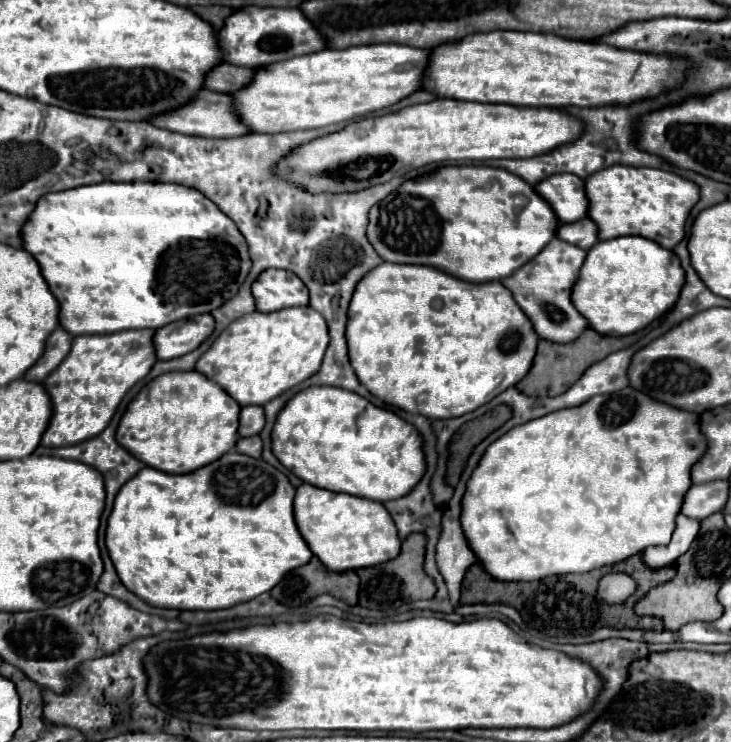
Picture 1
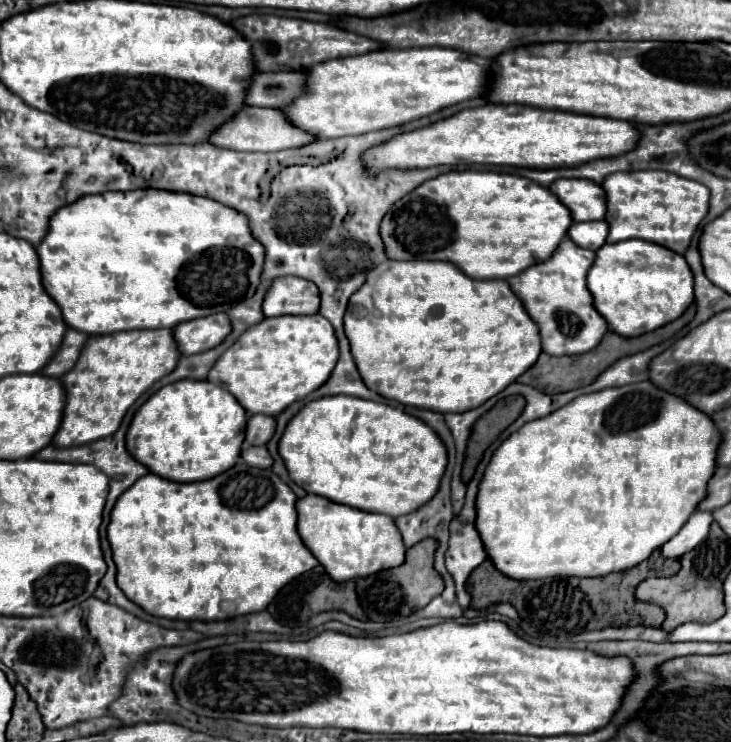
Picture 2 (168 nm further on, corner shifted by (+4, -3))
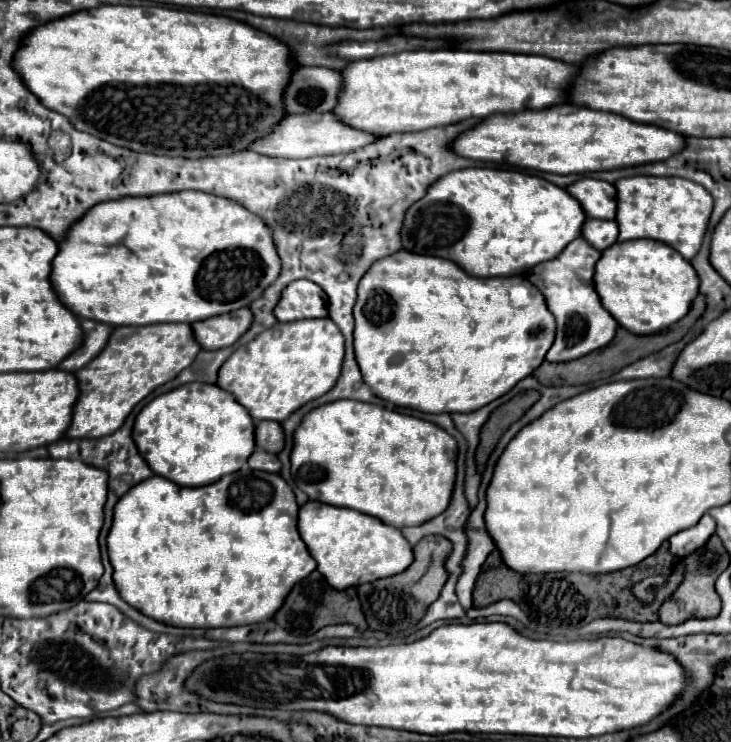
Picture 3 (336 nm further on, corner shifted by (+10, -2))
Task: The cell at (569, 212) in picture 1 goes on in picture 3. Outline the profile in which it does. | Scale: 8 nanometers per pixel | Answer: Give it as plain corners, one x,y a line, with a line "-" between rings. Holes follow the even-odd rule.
582,178
570,184
568,194
580,202
588,218
614,220
616,216
616,188
610,182
596,178

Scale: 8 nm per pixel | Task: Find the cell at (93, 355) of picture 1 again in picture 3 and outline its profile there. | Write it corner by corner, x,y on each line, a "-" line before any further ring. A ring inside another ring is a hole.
150,324
118,326
112,330
102,352
84,368
76,370
80,396
74,404
68,438
102,438
126,420
130,410
154,388
172,380
180,370
192,364
200,346
192,336
190,324

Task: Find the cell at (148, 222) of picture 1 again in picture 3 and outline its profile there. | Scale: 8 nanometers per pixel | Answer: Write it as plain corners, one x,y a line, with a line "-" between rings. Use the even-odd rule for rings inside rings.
184,190
154,196
124,196
94,204
66,232
52,260
50,282
60,302
78,318
110,326
206,320
248,306
280,274
280,258
264,220
234,200

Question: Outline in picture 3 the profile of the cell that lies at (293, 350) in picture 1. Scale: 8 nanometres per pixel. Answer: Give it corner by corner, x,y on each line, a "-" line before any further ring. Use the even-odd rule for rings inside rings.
330,318
298,320
298,322
276,322
272,328
260,332
252,342
240,346
218,370
218,386
230,392
254,420
286,420
302,404
326,394
336,378
344,358
344,338

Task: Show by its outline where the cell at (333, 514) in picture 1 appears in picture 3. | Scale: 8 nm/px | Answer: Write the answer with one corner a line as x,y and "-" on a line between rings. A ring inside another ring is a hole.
308,500
298,510
298,530
318,564
318,572
336,590
400,574
412,564
412,546
398,528
350,508

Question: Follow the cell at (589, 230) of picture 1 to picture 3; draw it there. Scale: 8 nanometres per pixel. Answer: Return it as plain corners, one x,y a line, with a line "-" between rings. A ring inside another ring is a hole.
588,218
582,228
582,238
596,250
606,250
618,240
618,228
614,220
594,220

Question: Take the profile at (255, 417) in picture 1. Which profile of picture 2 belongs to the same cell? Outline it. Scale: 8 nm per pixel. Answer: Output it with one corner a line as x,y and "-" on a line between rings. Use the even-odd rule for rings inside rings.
250,417
246,425
246,445
266,445
276,431
274,417

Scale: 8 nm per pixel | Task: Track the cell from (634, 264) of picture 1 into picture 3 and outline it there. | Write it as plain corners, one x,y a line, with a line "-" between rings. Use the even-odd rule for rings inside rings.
628,240
606,248
596,264
594,288
602,306
632,334
654,334
686,316
698,294
696,270
680,252
656,240

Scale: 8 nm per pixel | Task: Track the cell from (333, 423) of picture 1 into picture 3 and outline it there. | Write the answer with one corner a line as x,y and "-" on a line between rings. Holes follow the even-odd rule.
338,400
310,410
292,440
290,472
310,500
360,510
396,528
424,524
450,502
456,440
432,422
378,404

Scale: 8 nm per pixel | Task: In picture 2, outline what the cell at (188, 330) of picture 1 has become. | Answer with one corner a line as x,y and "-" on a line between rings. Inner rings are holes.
226,313
186,321
174,327
174,339
184,355
202,353
220,345
230,335
230,319

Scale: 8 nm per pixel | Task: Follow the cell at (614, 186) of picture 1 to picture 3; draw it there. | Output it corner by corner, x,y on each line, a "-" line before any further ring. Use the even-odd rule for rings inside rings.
672,176
620,178
614,186
618,190
616,222
620,228
620,242
634,238
652,238
676,248
686,260
694,258
694,254
700,250
712,212
712,196
706,188
692,180

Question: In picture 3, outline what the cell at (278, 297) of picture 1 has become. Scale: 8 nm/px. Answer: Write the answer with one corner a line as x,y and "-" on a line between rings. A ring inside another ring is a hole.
294,280
284,290
274,308
278,322
294,322
300,318
326,318
326,296
320,286
310,280

